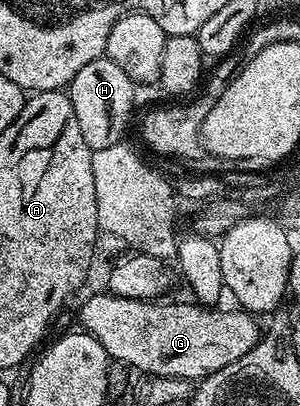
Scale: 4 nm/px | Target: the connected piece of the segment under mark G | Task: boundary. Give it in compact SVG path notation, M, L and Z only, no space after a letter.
M109 293L103 295L94 295L82 307L82 323L81 326L92 337L96 337L96 341L100 341L100 345L104 345L107 355L111 360L122 363L127 363L130 367L135 367L138 373L143 376L158 376L160 378L176 378L185 379L189 381L201 381L212 373L216 373L220 369L224 369L224 365L232 365L232 361L240 361L240 357L244 357L244 353L248 353L257 345L259 339L262 338L264 331L263 328L258 328L258 323L253 314L249 311L241 309L233 309L234 311L214 311L218 309L211 309L206 305L199 305L197 302L189 301L190 303L162 303L166 301L147 301L144 299L129 299L128 297L116 297Z

